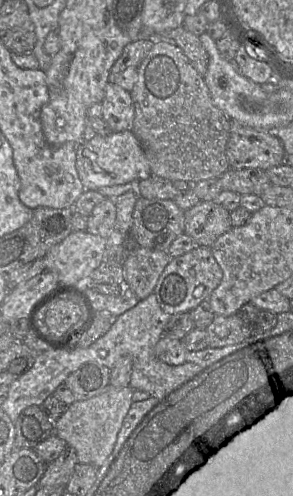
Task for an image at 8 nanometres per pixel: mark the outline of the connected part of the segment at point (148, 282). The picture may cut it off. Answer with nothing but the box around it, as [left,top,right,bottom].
[124,248,170,300]

